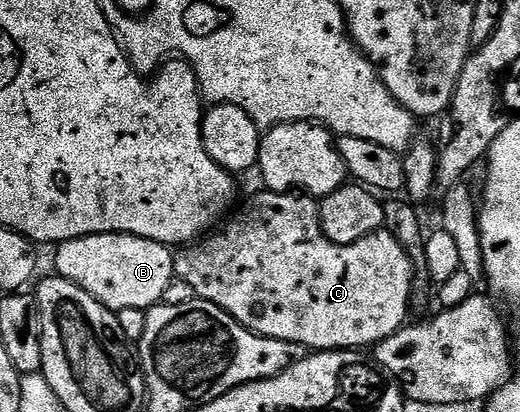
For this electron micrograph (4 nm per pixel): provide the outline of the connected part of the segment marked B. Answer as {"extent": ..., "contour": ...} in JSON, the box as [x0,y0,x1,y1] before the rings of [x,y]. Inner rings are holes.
{"extent":[54,235,175,312],"contour":[[[87,235],[83,239],[70,239],[54,248],[55,267],[62,278],[68,279],[79,287],[84,287],[93,298],[101,301],[113,312],[121,309],[150,309],[162,300],[165,289],[175,274],[175,255],[165,243],[149,241],[136,235]]]}

